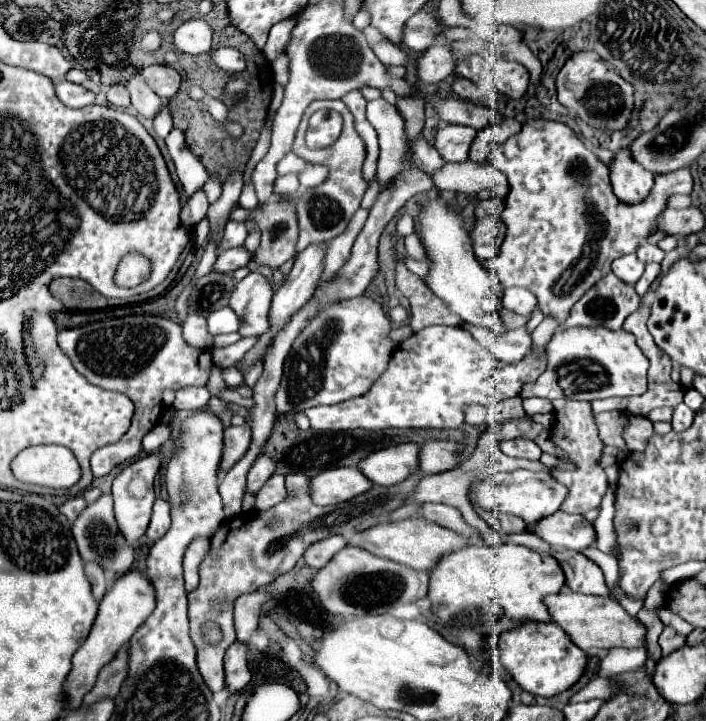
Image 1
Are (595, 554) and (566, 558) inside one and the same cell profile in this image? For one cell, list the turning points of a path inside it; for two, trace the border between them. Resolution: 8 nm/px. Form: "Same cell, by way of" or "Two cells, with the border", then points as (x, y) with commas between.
Two cells, with the border (584, 554), (586, 556), (589, 556), (602, 569), (602, 572), (605, 576), (605, 583), (607, 584), (607, 589), (609, 590), (609, 597)

